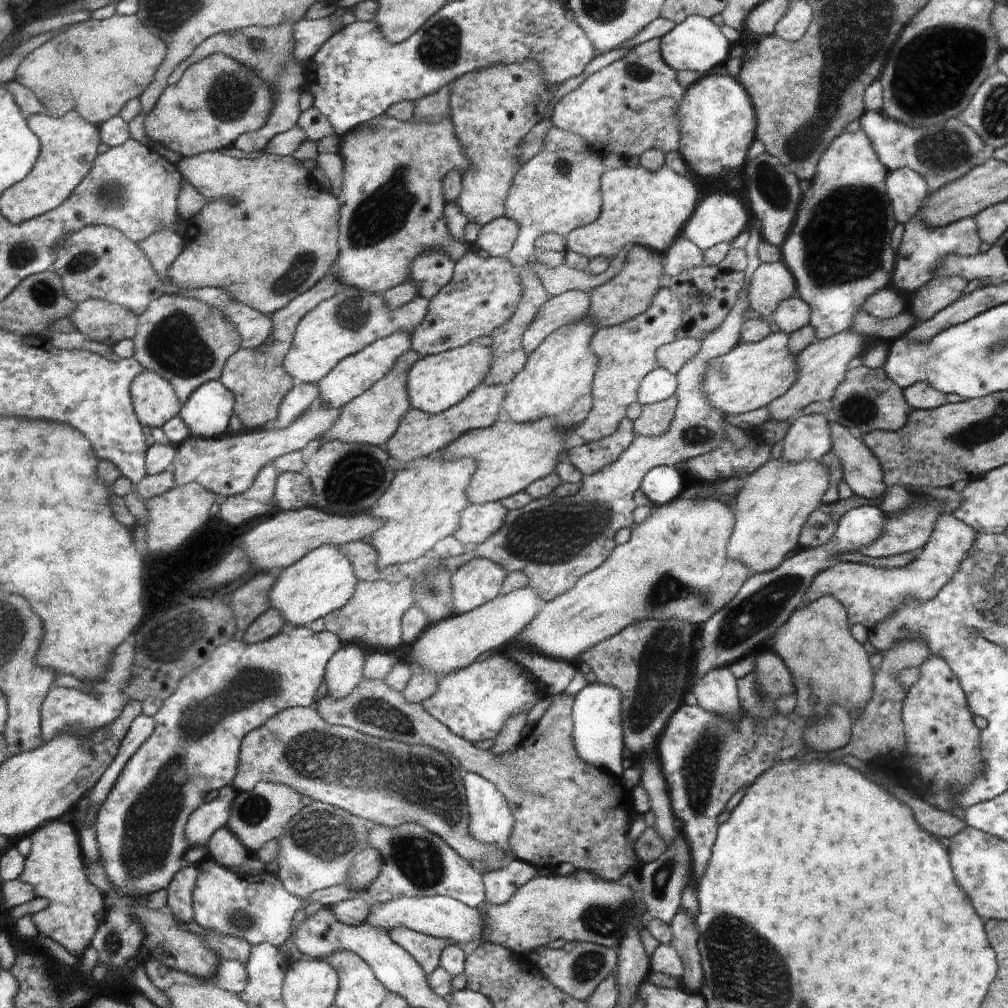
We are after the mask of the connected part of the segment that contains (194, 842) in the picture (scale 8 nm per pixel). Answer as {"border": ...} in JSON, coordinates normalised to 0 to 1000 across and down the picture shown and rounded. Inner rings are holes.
{"border":[[[230,779],[220,782],[215,793],[203,797],[189,811],[186,820],[186,831],[189,841],[207,839],[214,825],[227,820],[230,813],[230,800],[238,786]]]}

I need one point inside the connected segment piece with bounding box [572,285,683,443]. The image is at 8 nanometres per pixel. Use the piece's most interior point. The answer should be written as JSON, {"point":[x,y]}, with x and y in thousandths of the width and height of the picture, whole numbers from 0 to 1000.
{"point":[622,349]}

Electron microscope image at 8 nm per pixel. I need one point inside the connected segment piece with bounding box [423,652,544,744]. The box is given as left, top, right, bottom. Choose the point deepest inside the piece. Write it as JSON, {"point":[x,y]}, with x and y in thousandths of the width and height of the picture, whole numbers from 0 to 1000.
{"point":[470,697]}

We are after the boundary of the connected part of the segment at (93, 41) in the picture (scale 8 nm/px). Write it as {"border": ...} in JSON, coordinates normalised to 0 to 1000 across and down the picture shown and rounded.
{"border":[[[114,14],[109,19],[87,20],[67,28],[63,34],[56,36],[52,42],[32,52],[20,67],[17,81],[24,83],[36,92],[46,105],[48,115],[62,117],[75,110],[87,121],[100,125],[110,117],[119,115],[121,107],[133,97],[141,97],[143,91],[155,81],[157,71],[162,66],[168,54],[168,46],[150,32],[136,15],[119,16]]]}

